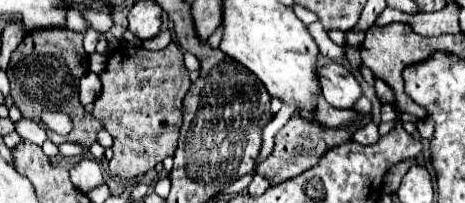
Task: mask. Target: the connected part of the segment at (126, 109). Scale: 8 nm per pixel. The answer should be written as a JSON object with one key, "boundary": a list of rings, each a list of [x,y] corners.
{"boundary":[[[170,42],[164,50],[158,50],[158,52],[134,48],[128,44],[120,46],[108,56],[106,68],[98,74],[98,78],[102,82],[102,92],[94,102],[92,114],[100,116],[100,120],[104,122],[104,128],[114,138],[114,146],[112,146],[114,158],[110,160],[110,174],[120,180],[142,176],[148,170],[152,170],[158,162],[172,156],[178,142],[178,130],[182,126],[182,98],[190,88],[188,70],[184,66],[182,50],[178,48],[178,44]]]}

